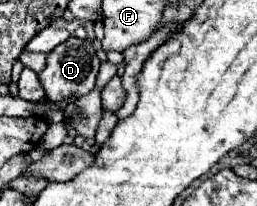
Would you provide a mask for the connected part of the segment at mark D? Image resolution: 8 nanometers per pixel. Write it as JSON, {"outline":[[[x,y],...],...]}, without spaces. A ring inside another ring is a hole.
{"outline":[[[70,37],[48,53],[46,67],[42,69],[42,73],[38,77],[40,77],[40,83],[46,91],[46,97],[50,101],[58,103],[58,101],[64,101],[72,95],[80,97],[80,95],[90,93],[90,89],[94,89],[94,85],[96,85],[98,67],[100,67],[100,59],[92,47],[92,41],[90,39],[82,41],[78,37]]]}

